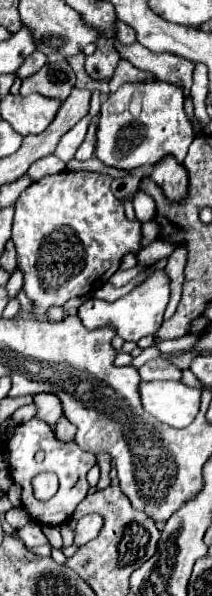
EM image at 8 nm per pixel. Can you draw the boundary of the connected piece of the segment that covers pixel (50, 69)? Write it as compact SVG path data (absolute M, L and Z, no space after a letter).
M52 59L38 73L34 73L22 81L20 95L40 93L44 97L64 101L70 95L72 87L74 87L74 71L68 65L68 61Z

